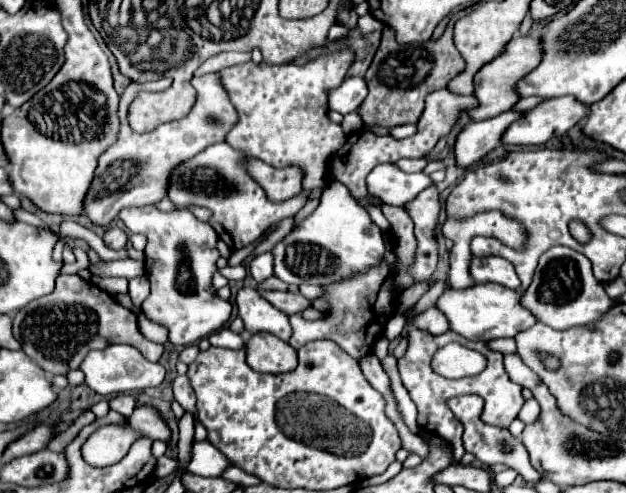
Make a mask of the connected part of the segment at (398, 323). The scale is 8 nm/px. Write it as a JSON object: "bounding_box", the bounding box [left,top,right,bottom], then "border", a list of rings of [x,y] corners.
{"bounding_box":[383,312,407,340],"border":[[[395,312],[395,314],[393,314],[393,320],[385,326],[385,332],[383,332],[383,334],[385,334],[389,340],[393,340],[393,338],[397,338],[397,336],[403,334],[405,324],[407,324],[407,320],[405,320],[403,312]]]}

